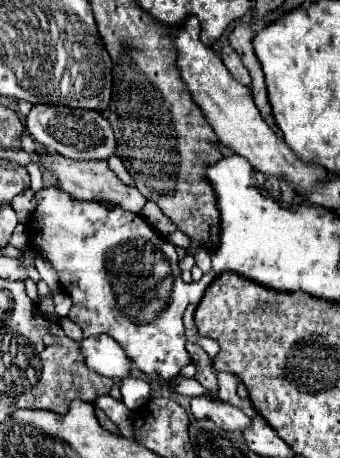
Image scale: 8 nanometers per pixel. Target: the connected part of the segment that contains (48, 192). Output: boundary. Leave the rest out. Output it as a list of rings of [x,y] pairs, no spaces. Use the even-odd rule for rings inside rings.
[[[44,187],[36,191],[34,201],[36,209],[28,225],[32,247],[56,269],[62,291],[72,297],[72,309],[68,313],[68,319],[80,325],[84,337],[106,333],[114,337],[116,343],[132,359],[132,363],[144,373],[148,373],[152,379],[170,383],[182,395],[210,395],[210,391],[202,387],[196,379],[180,375],[180,369],[190,363],[190,355],[184,347],[186,337],[182,315],[190,303],[200,303],[206,287],[216,277],[216,273],[210,271],[200,281],[184,283],[182,271],[178,267],[176,247],[170,241],[162,239],[146,223],[146,219],[136,213],[124,211],[120,207],[108,209],[98,201],[78,201],[54,187]],[[166,279],[170,279],[172,285],[160,287],[160,283]]]

